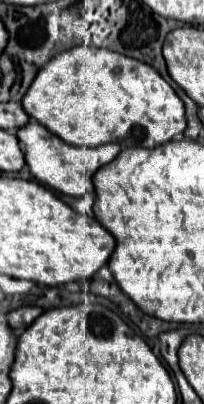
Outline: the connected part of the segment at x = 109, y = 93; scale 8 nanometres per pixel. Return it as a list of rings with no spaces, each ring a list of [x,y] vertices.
[[[77,46],[57,54],[49,60],[31,82],[23,96],[25,112],[73,146],[101,146],[107,142],[121,142],[121,148],[141,146],[153,148],[173,140],[185,130],[185,108],[175,90],[149,64],[123,56],[107,48]]]

